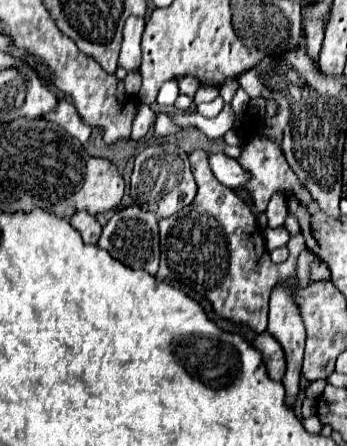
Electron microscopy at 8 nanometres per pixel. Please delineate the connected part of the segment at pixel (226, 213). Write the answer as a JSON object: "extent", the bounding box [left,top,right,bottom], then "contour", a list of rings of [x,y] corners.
{"extent":[156,149,301,333],"contour":[[[196,149],[190,155],[192,173],[198,183],[198,195],[192,201],[192,205],[178,211],[174,217],[160,219],[160,245],[162,245],[162,257],[160,257],[160,269],[156,273],[158,281],[174,281],[190,287],[194,293],[202,295],[210,301],[214,313],[222,319],[228,319],[236,325],[248,327],[254,333],[264,333],[268,325],[268,299],[276,285],[282,281],[294,277],[297,259],[301,252],[301,233],[292,236],[287,244],[289,257],[280,264],[270,261],[270,255],[266,251],[264,235],[258,227],[258,221],[252,213],[252,209],[228,187],[224,187],[210,171],[208,165],[208,153],[202,149]]]}

